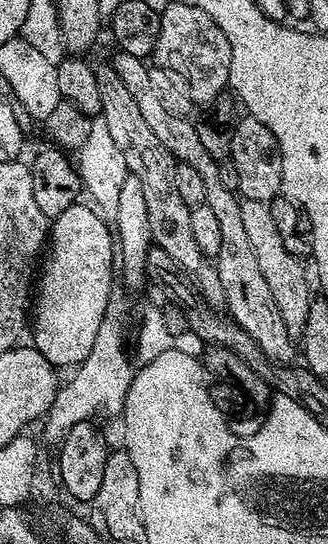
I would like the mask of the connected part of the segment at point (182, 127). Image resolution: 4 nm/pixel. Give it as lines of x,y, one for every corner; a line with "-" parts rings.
179,115
171,116
171,130
167,133
167,147
171,155
178,163
192,166
198,175
201,175
203,187
206,189
204,195
205,204
212,210
214,217
218,219
219,234
222,235
219,244
219,254
215,258
215,267
219,274
222,301
229,311
228,317
242,326
248,336
252,338
261,352
273,363
282,366
290,365
297,356
296,343
290,332
286,330
279,308
275,305
272,297
271,286
263,277
259,262
255,259
255,252
251,249
251,242
243,227
243,216
240,199
234,192
227,190
219,179
219,162
215,161
203,142
199,139
196,125
188,118

